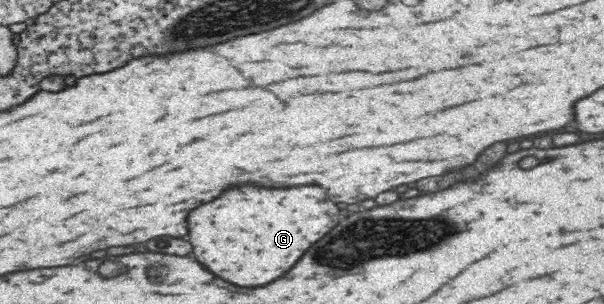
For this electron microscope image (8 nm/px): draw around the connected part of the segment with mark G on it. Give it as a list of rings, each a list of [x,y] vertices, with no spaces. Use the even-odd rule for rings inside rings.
[[[237,184],[223,190],[215,200],[205,202],[189,212],[187,236],[193,246],[193,256],[207,270],[237,286],[261,286],[285,274],[315,240],[323,238],[323,234],[335,226],[337,218],[337,206],[321,186],[303,184],[289,188],[265,188],[255,184]]]

